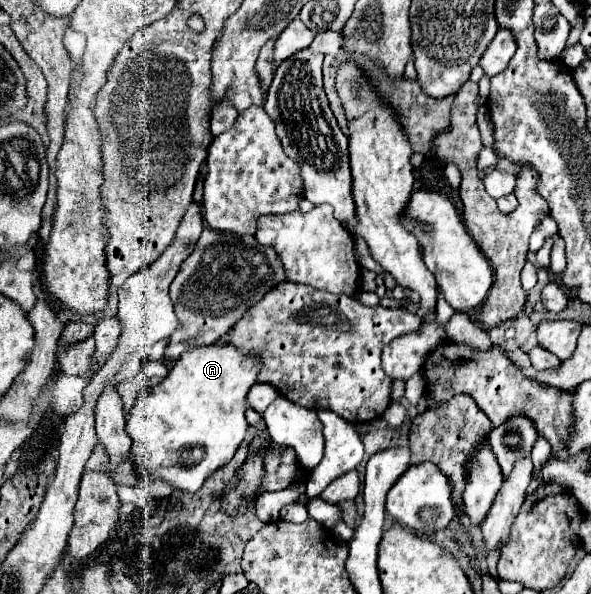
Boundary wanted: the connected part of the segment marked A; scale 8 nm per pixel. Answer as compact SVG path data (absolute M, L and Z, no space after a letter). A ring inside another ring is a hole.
M216 342L214 346L194 346L186 354L182 354L160 384L148 388L144 396L140 394L136 398L126 420L126 432L132 438L130 452L134 456L138 476L148 482L164 480L166 484L182 492L198 492L212 472L226 466L234 458L238 446L244 440L248 428L244 418L244 412L248 408L246 390L250 390L250 386L254 384L256 374L258 360L224 342ZM196 448L202 450L200 456L194 456Z

